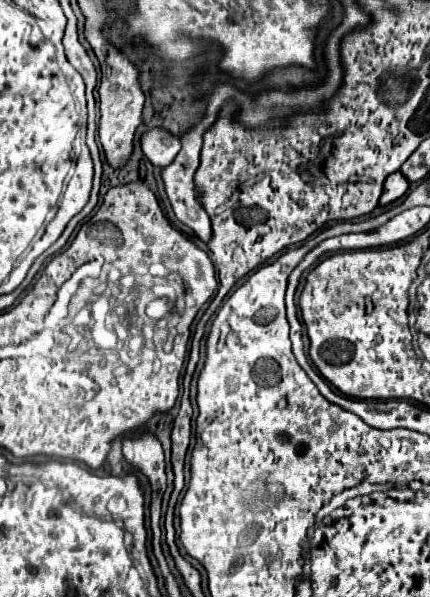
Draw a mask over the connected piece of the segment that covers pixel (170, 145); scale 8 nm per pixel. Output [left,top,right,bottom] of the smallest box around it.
[142,128,180,168]

